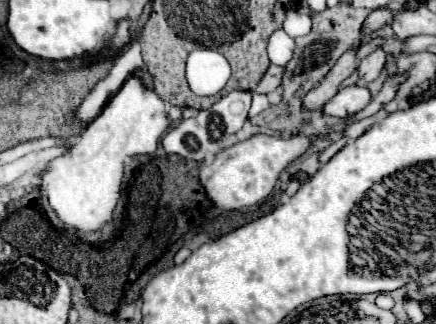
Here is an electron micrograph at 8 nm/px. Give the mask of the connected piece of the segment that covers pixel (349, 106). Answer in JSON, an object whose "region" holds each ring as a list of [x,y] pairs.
{"region":[[[353,85],[353,87],[339,89],[337,95],[333,95],[333,97],[323,105],[321,113],[327,115],[327,117],[343,119],[343,117],[349,117],[349,115],[355,115],[357,111],[361,111],[369,101],[371,101],[371,95],[369,95],[367,87]]]}

